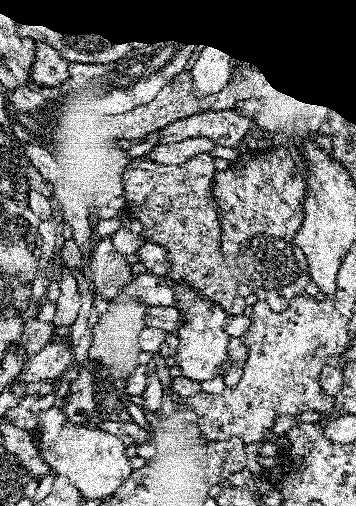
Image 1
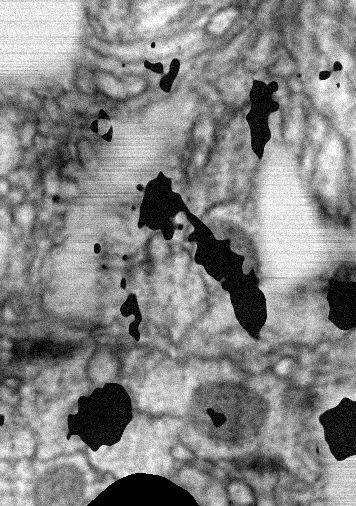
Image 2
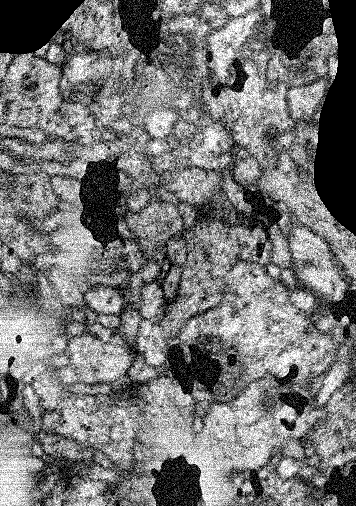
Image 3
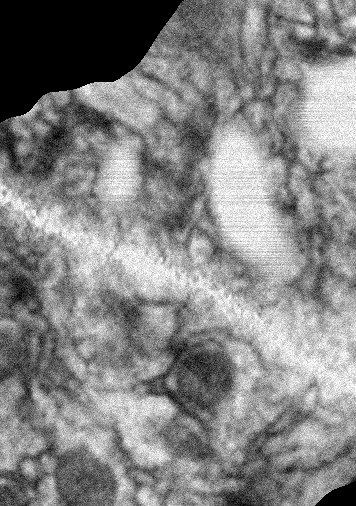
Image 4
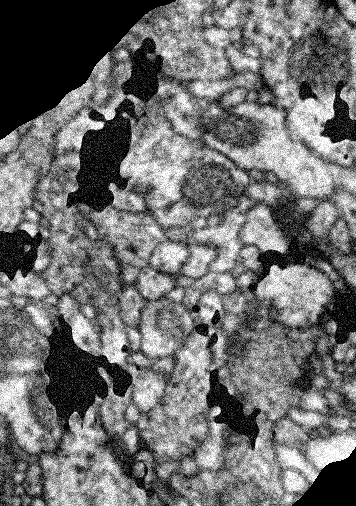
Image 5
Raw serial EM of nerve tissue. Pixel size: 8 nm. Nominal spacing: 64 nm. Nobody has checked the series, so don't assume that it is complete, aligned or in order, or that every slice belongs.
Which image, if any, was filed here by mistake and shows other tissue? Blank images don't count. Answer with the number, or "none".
none

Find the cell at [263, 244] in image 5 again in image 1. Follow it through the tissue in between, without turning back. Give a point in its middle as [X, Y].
[238, 325]

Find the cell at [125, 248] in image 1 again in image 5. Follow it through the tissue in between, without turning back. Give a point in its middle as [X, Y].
[152, 283]

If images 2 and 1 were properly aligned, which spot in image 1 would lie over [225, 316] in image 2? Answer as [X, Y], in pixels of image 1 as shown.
[326, 287]

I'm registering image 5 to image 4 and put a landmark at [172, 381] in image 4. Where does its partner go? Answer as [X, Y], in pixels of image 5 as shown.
[240, 180]

